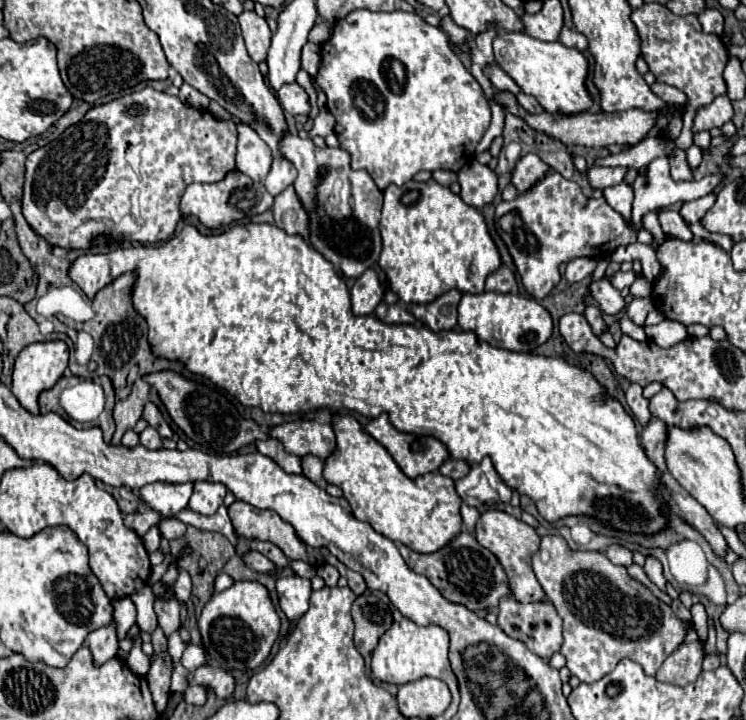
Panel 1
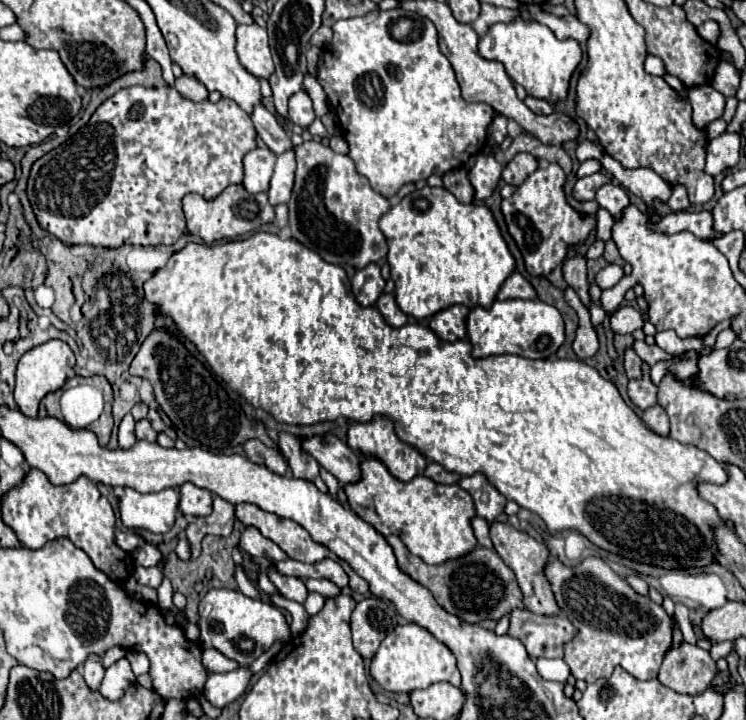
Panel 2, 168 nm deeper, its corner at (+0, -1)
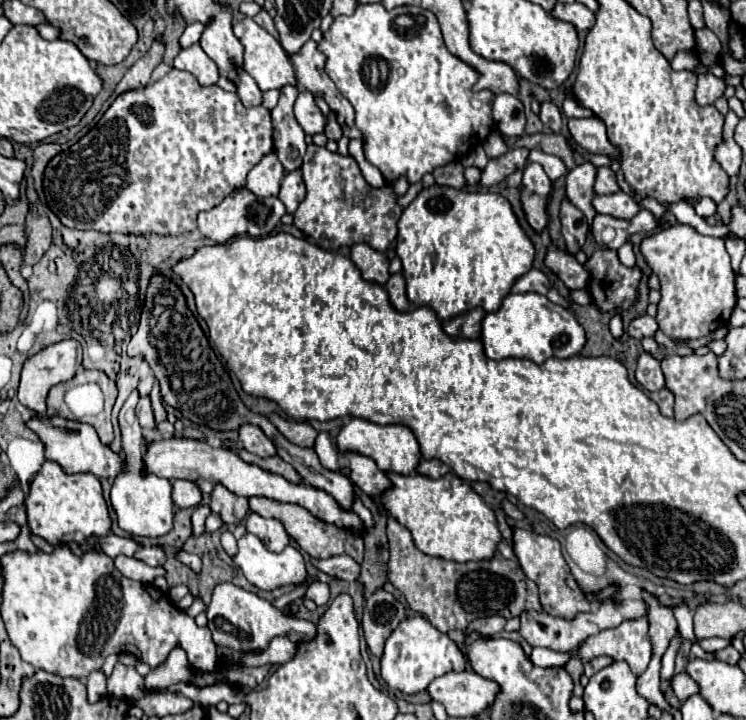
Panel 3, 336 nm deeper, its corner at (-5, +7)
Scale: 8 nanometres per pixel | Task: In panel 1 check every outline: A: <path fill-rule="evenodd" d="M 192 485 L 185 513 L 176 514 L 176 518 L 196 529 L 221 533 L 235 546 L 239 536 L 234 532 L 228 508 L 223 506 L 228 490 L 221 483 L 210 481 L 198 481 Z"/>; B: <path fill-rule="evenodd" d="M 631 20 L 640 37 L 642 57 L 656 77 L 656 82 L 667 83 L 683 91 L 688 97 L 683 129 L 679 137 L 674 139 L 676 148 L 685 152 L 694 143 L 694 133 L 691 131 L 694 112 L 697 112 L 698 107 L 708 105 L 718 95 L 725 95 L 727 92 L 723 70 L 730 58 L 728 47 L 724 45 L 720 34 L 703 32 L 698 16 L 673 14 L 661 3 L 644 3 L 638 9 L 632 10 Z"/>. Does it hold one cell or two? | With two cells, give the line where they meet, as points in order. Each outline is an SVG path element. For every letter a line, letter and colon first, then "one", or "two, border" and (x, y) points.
A: two, border (222, 504), (212, 514), (200, 514), (187, 508)
B: one

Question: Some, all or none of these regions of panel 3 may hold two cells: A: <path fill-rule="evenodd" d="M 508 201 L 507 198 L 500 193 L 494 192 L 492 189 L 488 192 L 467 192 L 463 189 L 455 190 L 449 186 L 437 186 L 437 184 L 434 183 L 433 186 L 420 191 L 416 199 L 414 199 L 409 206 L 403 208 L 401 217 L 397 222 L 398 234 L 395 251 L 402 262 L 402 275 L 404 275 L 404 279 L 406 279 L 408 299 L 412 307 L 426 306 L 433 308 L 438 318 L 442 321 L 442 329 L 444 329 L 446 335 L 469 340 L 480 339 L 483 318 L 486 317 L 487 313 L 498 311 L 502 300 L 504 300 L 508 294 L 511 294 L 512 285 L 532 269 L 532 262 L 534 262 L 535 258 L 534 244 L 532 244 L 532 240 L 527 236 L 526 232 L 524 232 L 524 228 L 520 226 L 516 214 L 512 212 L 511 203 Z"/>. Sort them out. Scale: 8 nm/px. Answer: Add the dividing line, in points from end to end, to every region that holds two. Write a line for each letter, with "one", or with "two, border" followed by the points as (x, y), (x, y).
A: two, border (487, 312), (481, 307), (474, 307), (442, 321)

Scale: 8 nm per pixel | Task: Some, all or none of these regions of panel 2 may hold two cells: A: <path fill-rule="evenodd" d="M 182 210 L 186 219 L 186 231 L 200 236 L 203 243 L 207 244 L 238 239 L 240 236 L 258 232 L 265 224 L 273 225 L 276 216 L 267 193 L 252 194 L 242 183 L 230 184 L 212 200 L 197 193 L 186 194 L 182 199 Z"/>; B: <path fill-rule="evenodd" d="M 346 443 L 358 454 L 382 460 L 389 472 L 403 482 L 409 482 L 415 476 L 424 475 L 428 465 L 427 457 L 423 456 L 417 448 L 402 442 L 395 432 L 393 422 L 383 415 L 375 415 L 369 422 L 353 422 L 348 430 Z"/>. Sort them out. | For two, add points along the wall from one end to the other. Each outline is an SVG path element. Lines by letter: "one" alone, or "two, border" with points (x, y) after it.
A: one
B: one

